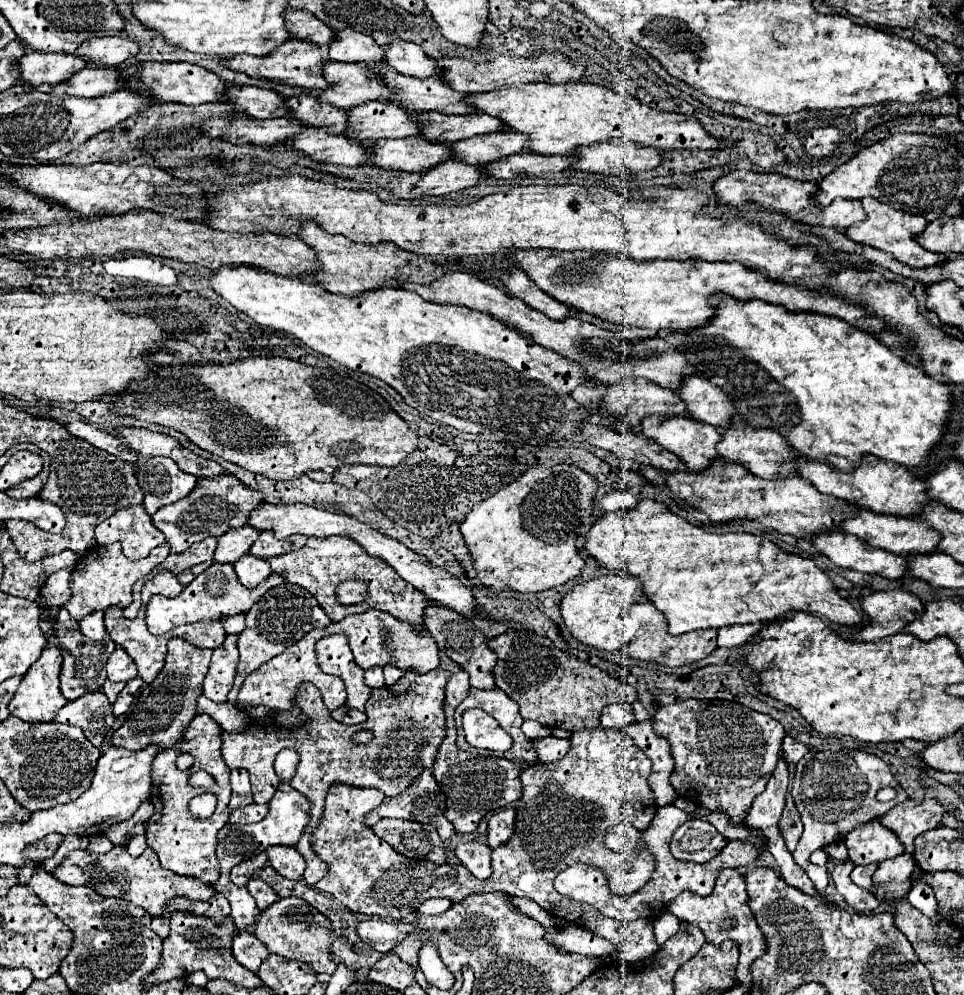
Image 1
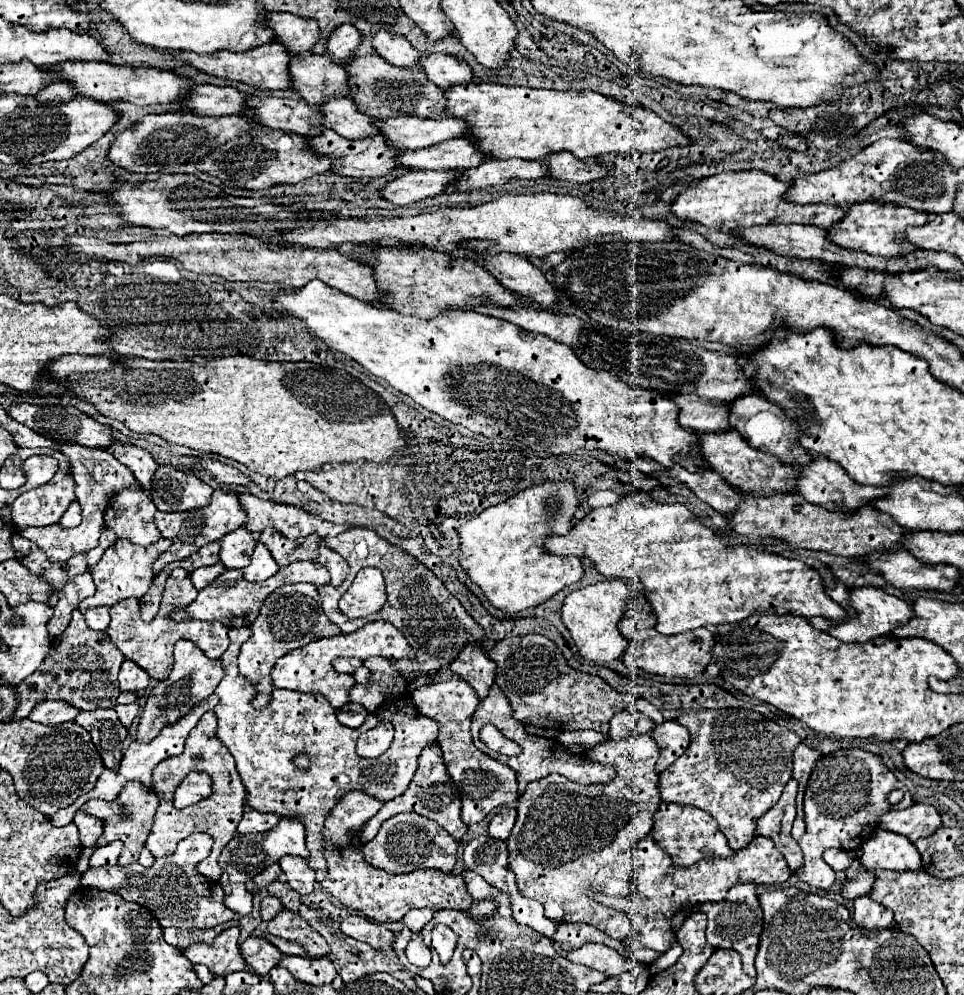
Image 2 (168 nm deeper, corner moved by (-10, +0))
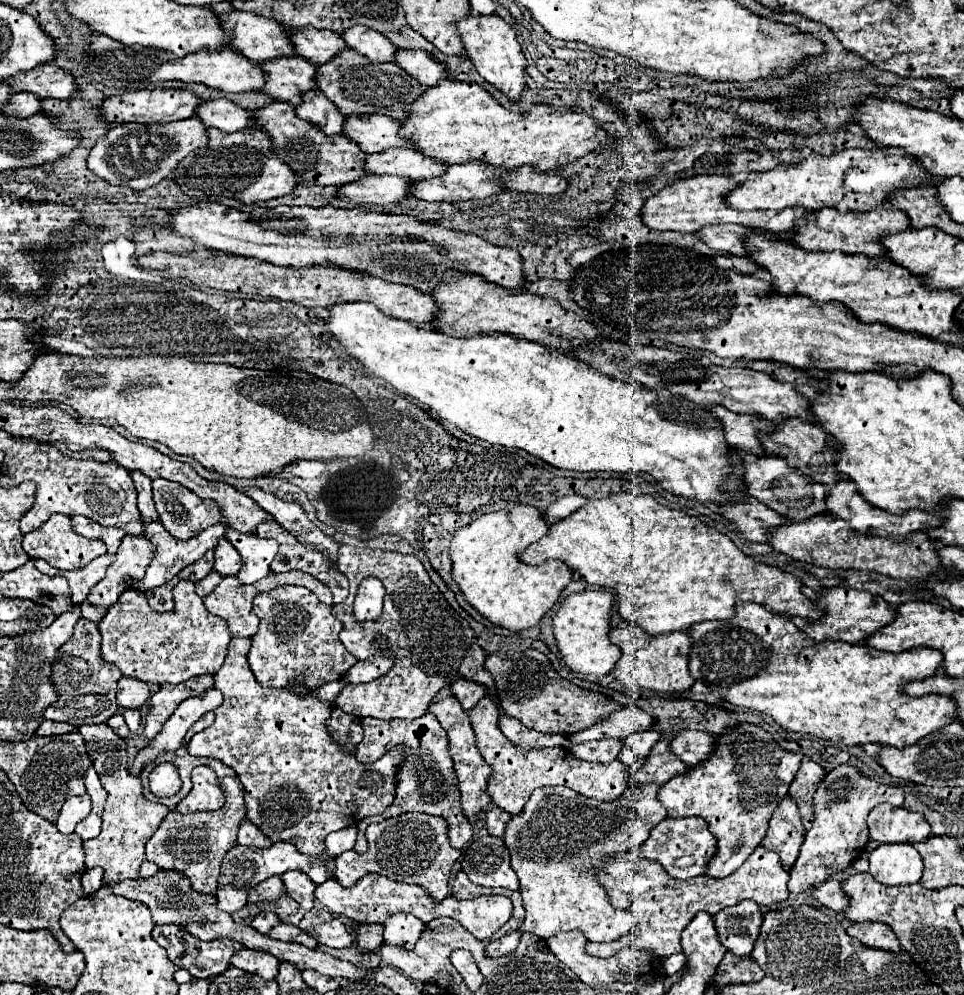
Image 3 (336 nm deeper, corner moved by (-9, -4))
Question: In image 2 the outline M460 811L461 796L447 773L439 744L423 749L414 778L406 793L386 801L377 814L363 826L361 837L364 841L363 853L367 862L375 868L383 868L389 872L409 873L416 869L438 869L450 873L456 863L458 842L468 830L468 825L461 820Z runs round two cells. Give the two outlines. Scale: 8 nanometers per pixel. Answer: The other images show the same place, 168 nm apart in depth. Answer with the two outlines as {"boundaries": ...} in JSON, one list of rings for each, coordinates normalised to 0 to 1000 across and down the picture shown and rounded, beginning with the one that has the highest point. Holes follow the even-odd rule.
{"boundaries":[[[[450,748],[439,753],[439,756],[437,756],[429,782],[421,793],[421,797],[410,801],[410,803],[400,805],[391,818],[377,830],[374,841],[378,847],[382,847],[389,842],[395,828],[401,825],[401,823],[415,817],[430,817],[439,819],[439,821],[443,821],[443,823],[447,823],[447,825],[451,825],[451,827],[457,829],[470,843],[476,846],[485,834],[485,829],[482,829],[478,824],[477,815],[478,800],[476,794],[474,794],[468,780],[464,777],[455,748]]],[[[415,817],[395,828],[387,844],[378,847],[377,857],[389,872],[424,877],[432,873],[454,873],[467,877],[473,867],[475,845],[457,829],[430,817]]]]}

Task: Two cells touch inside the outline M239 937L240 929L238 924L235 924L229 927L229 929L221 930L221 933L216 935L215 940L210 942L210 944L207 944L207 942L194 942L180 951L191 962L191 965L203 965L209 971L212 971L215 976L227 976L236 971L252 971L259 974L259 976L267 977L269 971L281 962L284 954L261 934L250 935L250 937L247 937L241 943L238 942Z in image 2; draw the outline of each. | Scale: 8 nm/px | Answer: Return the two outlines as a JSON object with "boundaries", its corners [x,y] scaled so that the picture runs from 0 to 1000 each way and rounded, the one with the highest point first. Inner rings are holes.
{"boundaries":[[[[244,929],[238,934],[229,935],[218,949],[201,947],[187,956],[198,970],[211,970],[223,981],[235,981],[245,976],[259,977],[256,967],[251,962],[248,942],[249,934],[247,929]]],[[[271,939],[259,940],[249,948],[252,964],[259,975],[277,982],[283,972],[288,971],[295,959]]]]}

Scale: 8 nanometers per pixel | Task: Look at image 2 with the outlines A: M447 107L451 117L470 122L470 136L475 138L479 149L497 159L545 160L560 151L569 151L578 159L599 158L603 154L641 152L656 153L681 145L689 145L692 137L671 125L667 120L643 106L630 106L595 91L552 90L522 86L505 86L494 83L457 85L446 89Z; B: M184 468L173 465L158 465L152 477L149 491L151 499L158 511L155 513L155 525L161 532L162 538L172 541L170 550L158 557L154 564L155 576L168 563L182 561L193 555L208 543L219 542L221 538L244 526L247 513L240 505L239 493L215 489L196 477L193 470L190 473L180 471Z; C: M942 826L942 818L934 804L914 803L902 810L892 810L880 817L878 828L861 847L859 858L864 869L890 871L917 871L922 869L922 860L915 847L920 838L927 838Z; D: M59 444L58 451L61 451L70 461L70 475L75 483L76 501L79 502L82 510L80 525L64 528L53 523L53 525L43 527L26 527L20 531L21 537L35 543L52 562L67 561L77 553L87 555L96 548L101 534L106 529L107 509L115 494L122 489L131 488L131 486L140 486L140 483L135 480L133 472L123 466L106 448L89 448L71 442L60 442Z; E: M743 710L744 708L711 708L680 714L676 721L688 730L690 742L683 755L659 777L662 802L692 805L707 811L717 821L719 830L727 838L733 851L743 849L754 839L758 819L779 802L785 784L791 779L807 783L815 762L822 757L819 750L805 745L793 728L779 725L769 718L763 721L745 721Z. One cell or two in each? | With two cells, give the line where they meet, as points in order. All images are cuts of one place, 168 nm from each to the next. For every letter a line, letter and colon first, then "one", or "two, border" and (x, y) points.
A: one
B: two, border (213, 490), (207, 503), (203, 506), (178, 511), (158, 510)
C: two, border (878, 828), (898, 832), (906, 836), (914, 844)
D: one
E: two, border (802, 742), (792, 752), (792, 778)

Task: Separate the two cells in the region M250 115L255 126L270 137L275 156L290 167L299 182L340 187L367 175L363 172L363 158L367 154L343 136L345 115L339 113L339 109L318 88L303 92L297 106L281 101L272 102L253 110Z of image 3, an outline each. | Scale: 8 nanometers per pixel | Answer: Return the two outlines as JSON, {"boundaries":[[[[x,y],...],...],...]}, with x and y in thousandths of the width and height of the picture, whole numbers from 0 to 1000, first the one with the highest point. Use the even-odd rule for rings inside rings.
{"boundaries":[[[[330,88],[313,93],[312,103],[306,107],[306,113],[307,117],[327,126],[337,136],[355,135],[358,116],[352,114],[352,110]]],[[[291,102],[282,103],[262,111],[259,116],[265,127],[280,138],[285,157],[301,168],[310,183],[353,188],[381,176],[377,173],[377,159],[380,159],[380,154],[356,135],[337,136],[327,126],[311,120],[307,117],[306,106]]]]}

